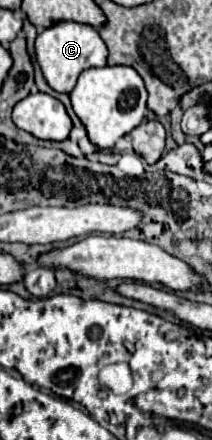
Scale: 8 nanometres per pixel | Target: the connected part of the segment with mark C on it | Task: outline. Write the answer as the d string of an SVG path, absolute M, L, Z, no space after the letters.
M62 21L56 23L54 27L44 29L36 39L34 51L46 83L58 93L70 93L76 85L78 75L90 67L104 67L108 55L108 49L94 27L82 23L70 23L70 21Z

